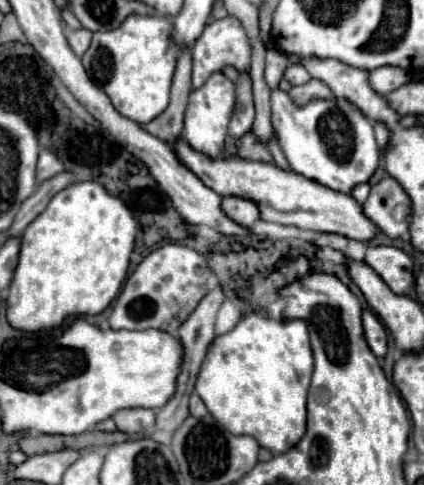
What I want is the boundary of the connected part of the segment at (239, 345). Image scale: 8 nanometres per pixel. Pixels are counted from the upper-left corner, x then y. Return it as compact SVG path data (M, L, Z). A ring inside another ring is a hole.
M247 311L239 323L213 339L207 357L195 381L195 393L203 399L207 411L235 435L251 435L271 453L283 453L299 443L305 435L305 401L313 373L313 355L309 345L307 323L303 319L275 321L263 311Z

